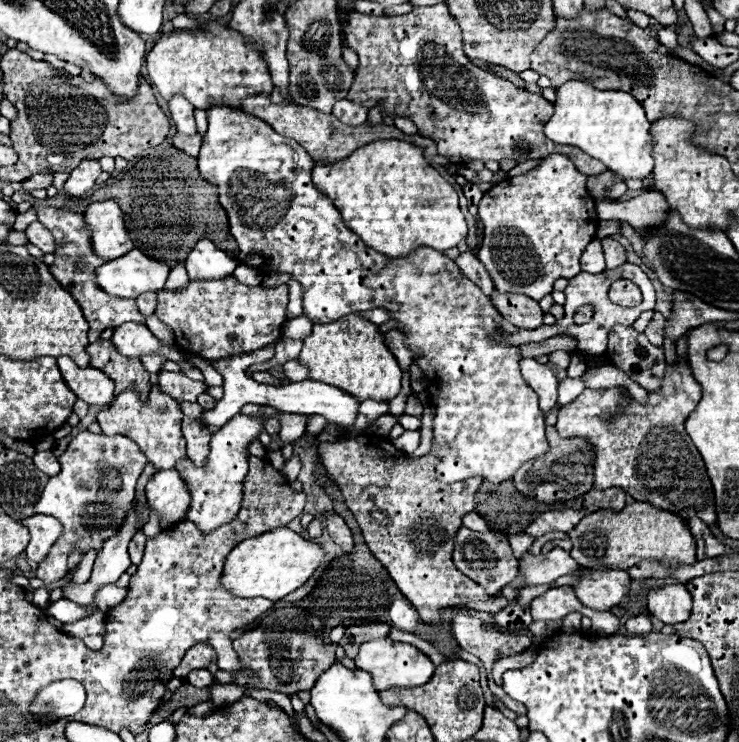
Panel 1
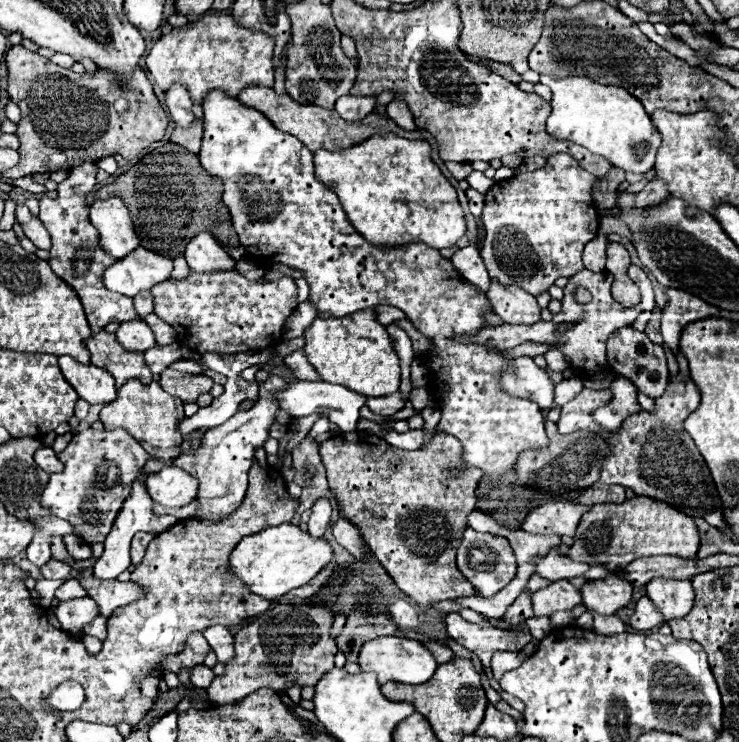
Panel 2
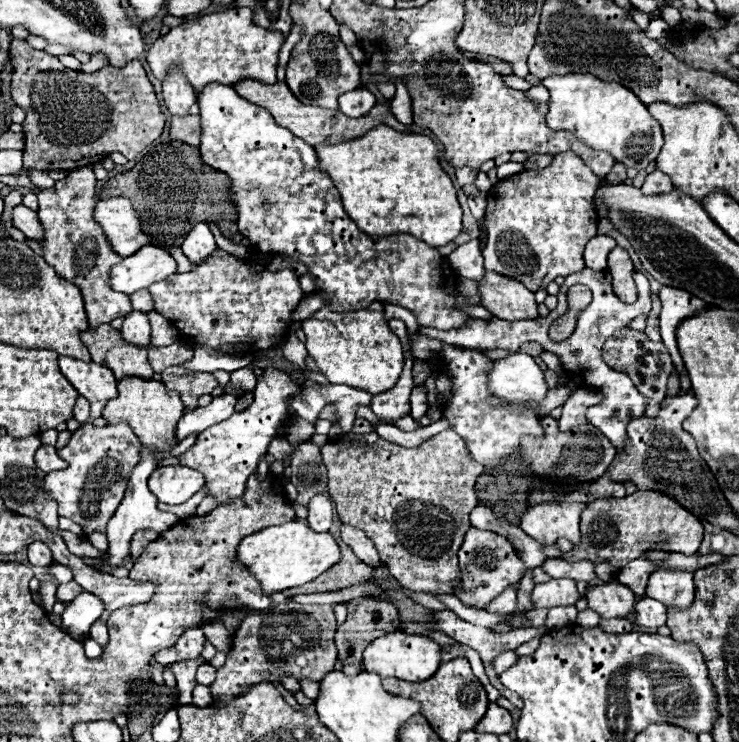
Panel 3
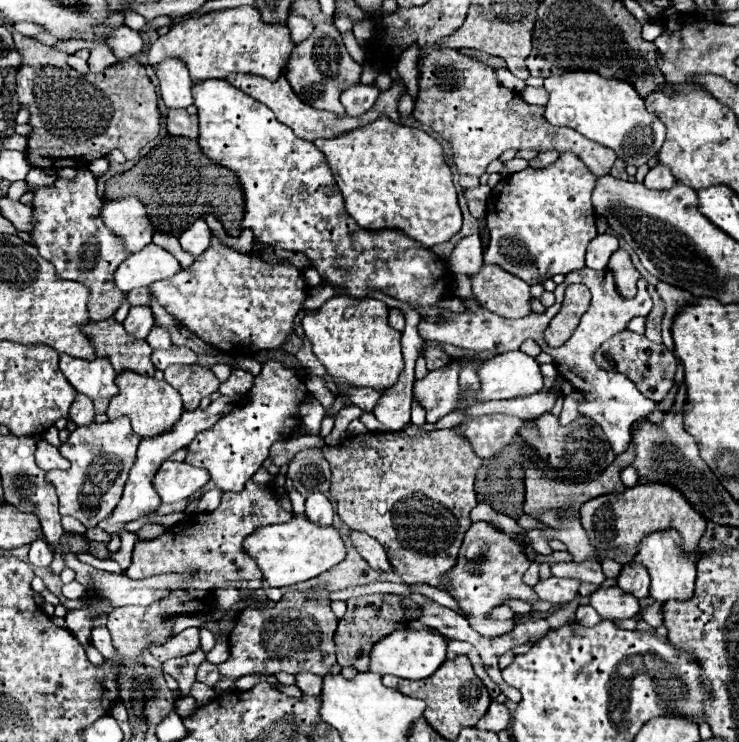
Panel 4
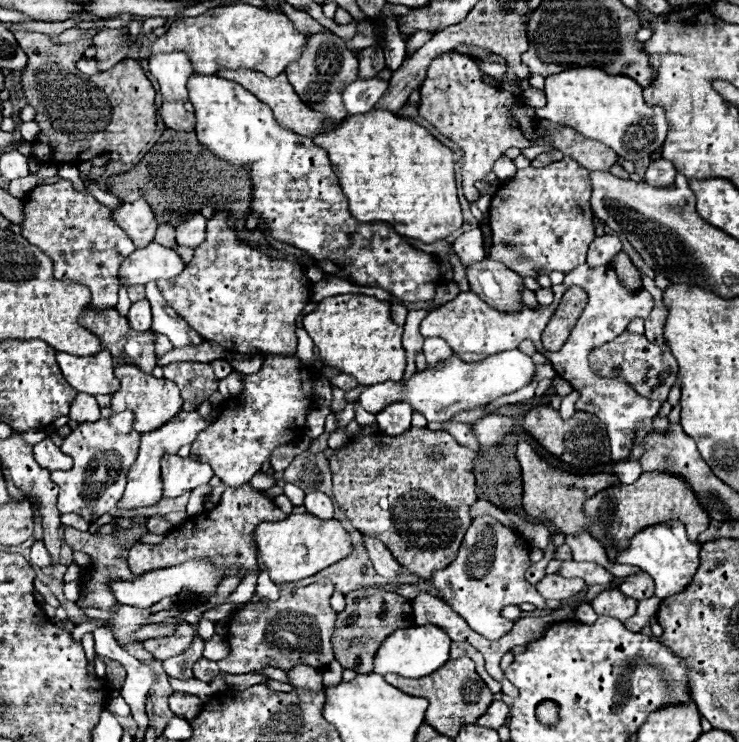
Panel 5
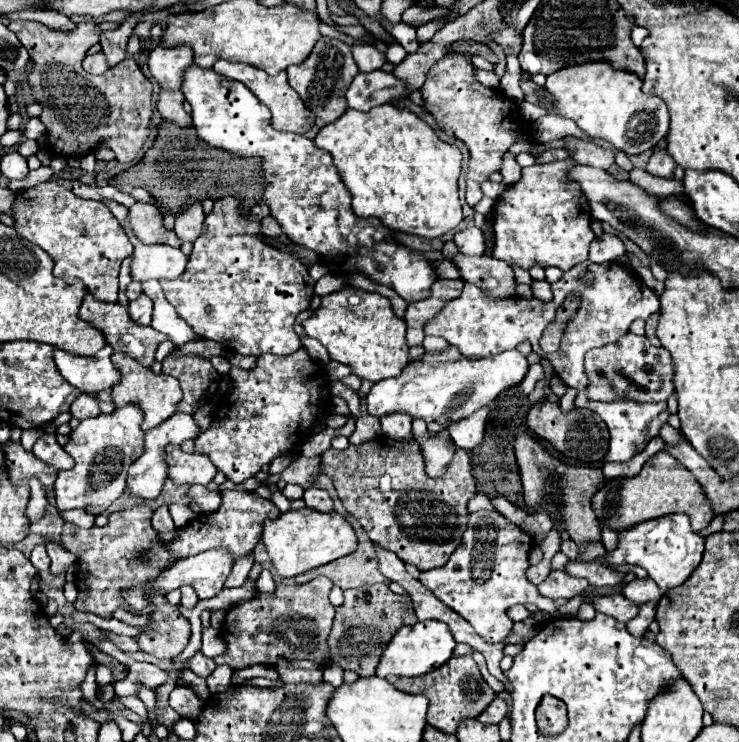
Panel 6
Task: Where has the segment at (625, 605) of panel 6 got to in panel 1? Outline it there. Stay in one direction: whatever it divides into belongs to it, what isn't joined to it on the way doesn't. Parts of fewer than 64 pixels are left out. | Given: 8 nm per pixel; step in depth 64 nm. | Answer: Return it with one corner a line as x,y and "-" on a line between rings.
582,570
582,572
578,572
578,576
580,576
580,582
572,586
576,596
580,598
580,602
584,606
598,610
598,612
608,612
614,606
618,606
628,596
630,584
632,584
628,572
624,572
624,570
596,570
592,574
588,570

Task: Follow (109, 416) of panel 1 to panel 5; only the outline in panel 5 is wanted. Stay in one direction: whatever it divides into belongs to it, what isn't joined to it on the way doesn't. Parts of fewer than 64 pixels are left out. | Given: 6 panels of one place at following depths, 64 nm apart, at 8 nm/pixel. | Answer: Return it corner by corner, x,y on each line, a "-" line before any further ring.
116,364
116,378
120,380
120,390
112,394
112,410
122,412
122,410
132,410
134,412
134,428
138,432
150,432
172,420
180,408
182,408
182,398
178,392
178,386
172,380
166,378
154,378
152,374
142,372
134,364

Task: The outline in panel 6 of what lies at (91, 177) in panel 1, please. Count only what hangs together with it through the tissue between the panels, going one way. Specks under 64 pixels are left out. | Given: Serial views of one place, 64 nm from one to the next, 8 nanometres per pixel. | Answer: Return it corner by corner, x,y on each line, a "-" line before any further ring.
56,182
50,184
36,184
34,188
28,188
26,192
16,192
14,198
14,230
20,232
26,240
32,240
42,250
46,250
54,260
54,276
64,280
80,278
86,288
102,302
116,302
118,298
118,272
120,264
126,256
132,254
132,242
124,234
118,220
112,216
112,212
102,204
94,200
84,200
72,194
68,188
58,186

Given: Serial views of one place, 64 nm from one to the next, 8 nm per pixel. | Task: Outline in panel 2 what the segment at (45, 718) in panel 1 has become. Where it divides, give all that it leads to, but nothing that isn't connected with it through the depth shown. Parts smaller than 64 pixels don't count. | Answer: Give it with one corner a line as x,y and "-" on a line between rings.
64,682
46,698
46,706
60,712
78,710
82,702
84,702
84,690
78,682

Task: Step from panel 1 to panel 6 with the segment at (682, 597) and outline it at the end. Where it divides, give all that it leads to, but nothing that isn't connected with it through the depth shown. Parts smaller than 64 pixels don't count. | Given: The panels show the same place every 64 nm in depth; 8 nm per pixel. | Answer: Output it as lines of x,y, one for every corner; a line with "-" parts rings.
678,512
620,530
618,546
612,552
606,552
606,556
602,556
600,560
592,560
592,562
600,566
622,566
622,564
642,566
664,594
688,580
688,576
700,564
702,554
704,554
704,536
692,530
690,518
684,512

